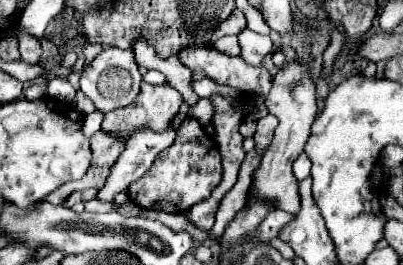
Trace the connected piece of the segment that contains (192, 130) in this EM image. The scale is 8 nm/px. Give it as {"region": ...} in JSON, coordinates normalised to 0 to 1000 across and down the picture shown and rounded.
{"region":[[[459,449],[439,494],[439,525],[424,555],[400,570],[380,630],[320,706],[320,751],[355,789],[400,789],[414,804],[459,804],[494,758],[524,743],[529,713],[553,675],[548,577],[529,517],[494,472],[489,449]]]}

